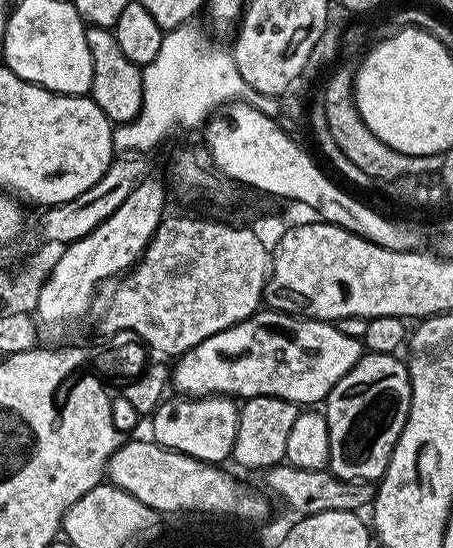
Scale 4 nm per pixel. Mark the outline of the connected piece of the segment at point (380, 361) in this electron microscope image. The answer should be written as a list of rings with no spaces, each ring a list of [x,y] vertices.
[[[367,351],[332,386],[324,401],[330,443],[329,471],[341,480],[377,482],[388,470],[392,450],[410,413],[410,369],[388,353]]]

